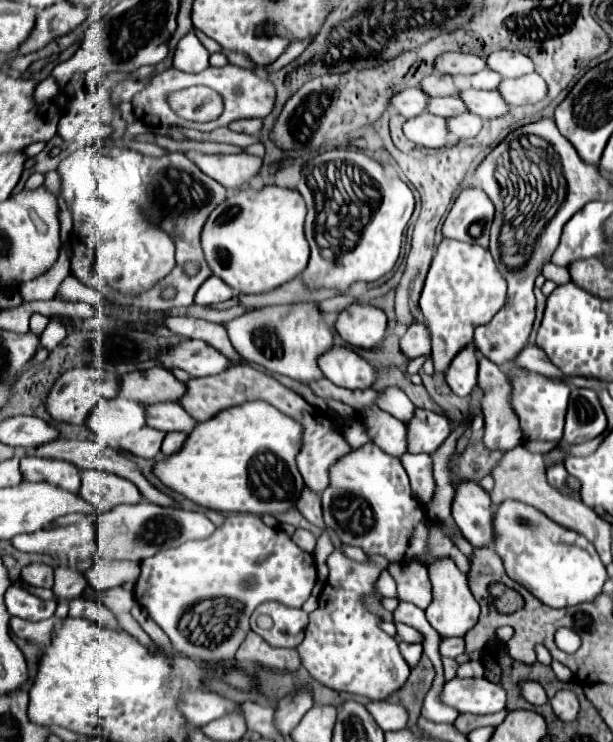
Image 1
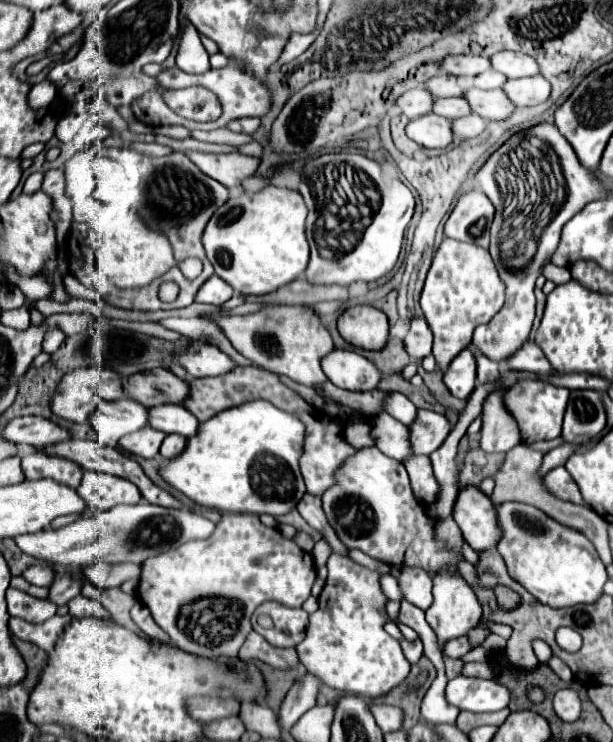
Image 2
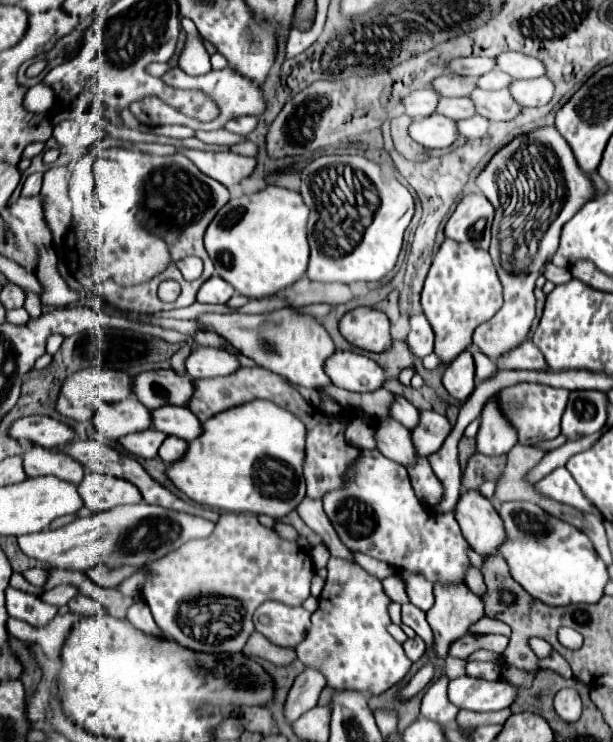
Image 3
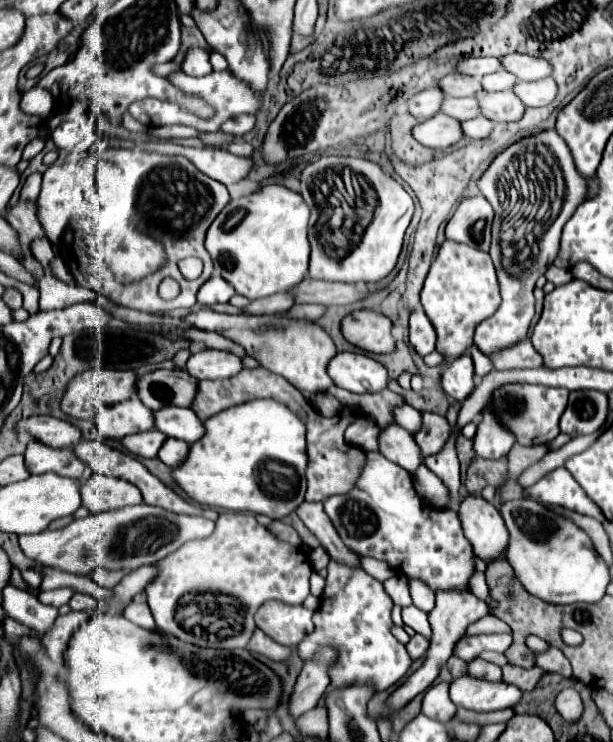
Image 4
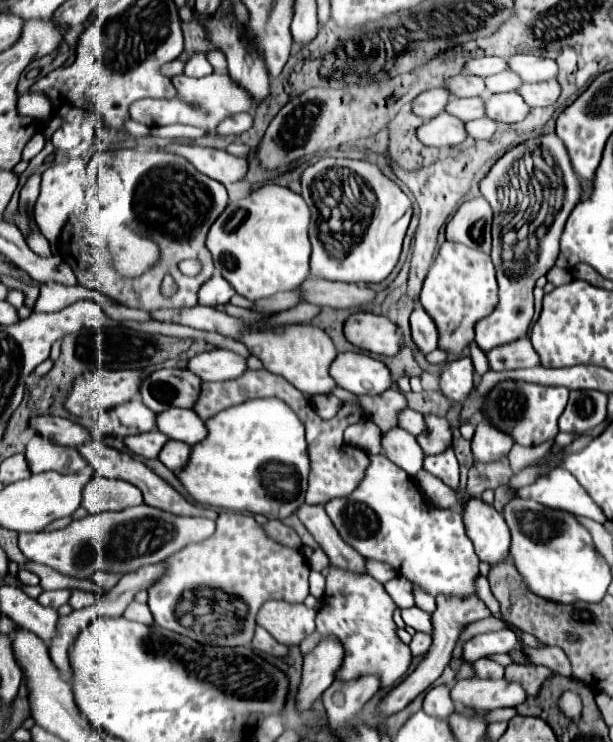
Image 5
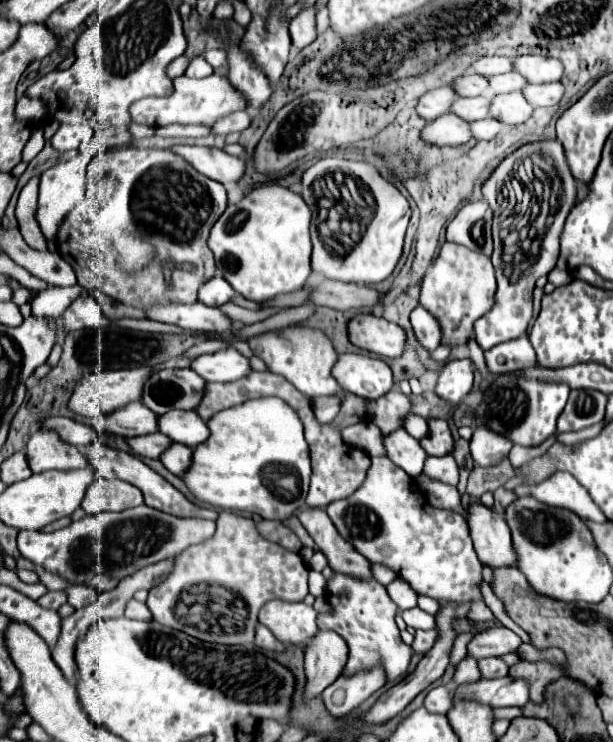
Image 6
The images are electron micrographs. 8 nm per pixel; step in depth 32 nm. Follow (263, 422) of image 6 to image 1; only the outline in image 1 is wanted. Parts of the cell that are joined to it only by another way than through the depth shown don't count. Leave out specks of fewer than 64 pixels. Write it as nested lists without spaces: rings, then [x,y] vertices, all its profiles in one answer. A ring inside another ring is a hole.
[[[246,402],[240,406],[226,408],[214,418],[200,422],[190,432],[184,446],[176,454],[164,458],[162,462],[156,462],[152,466],[152,472],[164,486],[186,496],[198,506],[212,508],[218,512],[276,514],[292,508],[304,488],[304,480],[296,468],[296,454],[300,452],[300,446],[302,426],[294,418],[282,414],[266,402]]]

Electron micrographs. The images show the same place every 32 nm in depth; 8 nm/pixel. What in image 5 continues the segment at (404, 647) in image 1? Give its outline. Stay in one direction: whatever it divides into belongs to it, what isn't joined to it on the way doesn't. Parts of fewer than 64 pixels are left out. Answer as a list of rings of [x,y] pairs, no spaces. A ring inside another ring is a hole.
[[[416,632],[416,634],[412,636],[412,642],[410,642],[408,648],[410,648],[412,656],[424,656],[424,654],[428,652],[430,644],[432,644],[432,636],[422,634],[422,632]]]

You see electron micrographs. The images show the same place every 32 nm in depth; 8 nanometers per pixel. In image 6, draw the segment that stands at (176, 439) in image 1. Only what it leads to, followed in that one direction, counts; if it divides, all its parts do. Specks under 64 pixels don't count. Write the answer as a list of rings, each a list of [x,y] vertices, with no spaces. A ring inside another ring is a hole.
[[[172,442],[172,448],[168,448],[168,452],[164,452],[164,456],[160,456],[162,464],[176,476],[182,476],[184,470],[190,466],[192,460],[192,448],[184,446],[184,444],[176,444]]]

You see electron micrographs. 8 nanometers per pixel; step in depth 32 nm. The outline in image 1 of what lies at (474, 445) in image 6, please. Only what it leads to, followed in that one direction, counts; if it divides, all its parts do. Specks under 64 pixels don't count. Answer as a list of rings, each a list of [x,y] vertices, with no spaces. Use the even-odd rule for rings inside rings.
[[[480,358],[478,364],[480,364],[480,368],[478,368],[478,388],[484,392],[484,396],[480,400],[482,412],[484,412],[484,422],[486,422],[484,444],[490,450],[502,450],[502,452],[506,452],[506,450],[522,444],[522,432],[520,432],[518,416],[516,416],[516,412],[512,412],[512,404],[510,404],[512,382],[502,372],[502,368],[498,364],[492,364],[488,358]]]

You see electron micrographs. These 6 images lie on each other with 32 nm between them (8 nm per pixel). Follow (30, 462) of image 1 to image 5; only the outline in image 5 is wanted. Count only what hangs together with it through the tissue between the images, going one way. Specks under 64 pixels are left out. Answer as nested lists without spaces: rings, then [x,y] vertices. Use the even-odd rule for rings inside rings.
[[[42,436],[30,438],[26,446],[26,460],[32,474],[40,474],[44,470],[72,474],[82,472],[88,466],[86,460],[76,452],[76,448],[56,446],[50,440],[44,440]]]

